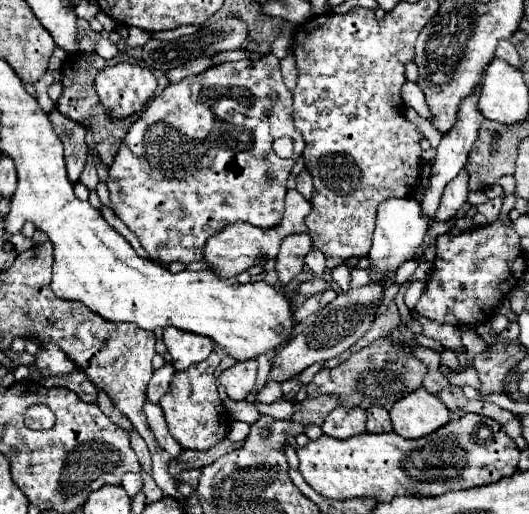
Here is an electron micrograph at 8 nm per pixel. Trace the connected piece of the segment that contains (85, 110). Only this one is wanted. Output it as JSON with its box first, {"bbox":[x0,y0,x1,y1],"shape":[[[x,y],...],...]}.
{"bbox":[57,52,117,166],"shape":[[[75,52],[75,54],[69,54],[67,60],[63,62],[61,66],[61,72],[63,72],[63,94],[61,98],[57,100],[57,108],[59,112],[63,112],[67,118],[79,122],[79,124],[85,124],[93,130],[95,134],[95,142],[97,142],[97,148],[95,148],[95,154],[107,164],[111,166],[115,154],[117,154],[117,120],[109,120],[109,112],[105,112],[105,108],[101,108],[101,100],[95,98],[95,88],[93,88],[93,78],[97,76],[97,72],[101,72],[101,68],[107,66],[107,60],[103,60],[101,56],[97,56],[95,52],[91,54],[85,54],[83,58],[83,52]]]}

